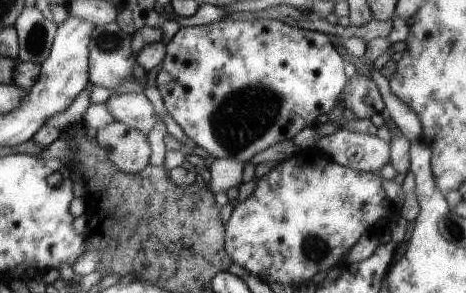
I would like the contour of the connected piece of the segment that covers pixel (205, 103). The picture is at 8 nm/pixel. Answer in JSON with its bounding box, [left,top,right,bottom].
[155,19,345,163]

